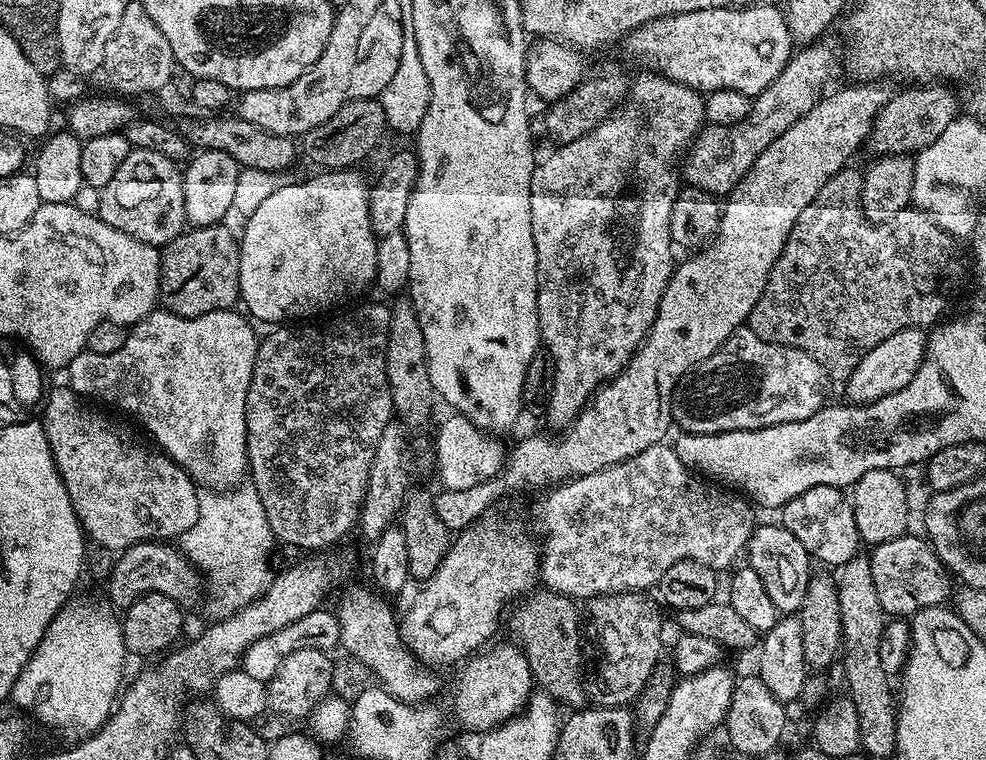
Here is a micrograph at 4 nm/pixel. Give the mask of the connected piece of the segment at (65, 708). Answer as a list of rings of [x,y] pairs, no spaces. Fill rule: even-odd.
[[[78,600],[60,608],[46,626],[42,642],[18,674],[18,682],[14,682],[10,700],[20,710],[36,708],[42,723],[68,736],[83,738],[97,732],[114,711],[125,683],[126,649],[123,635],[104,636],[103,614],[94,605]]]

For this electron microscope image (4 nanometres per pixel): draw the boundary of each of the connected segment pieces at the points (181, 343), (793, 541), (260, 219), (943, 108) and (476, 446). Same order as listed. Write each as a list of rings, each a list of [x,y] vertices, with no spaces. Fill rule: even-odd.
[[[157,310],[142,318],[138,323],[128,328],[126,342],[122,342],[119,350],[114,354],[94,354],[90,351],[83,351],[77,354],[68,363],[66,369],[67,387],[77,392],[81,398],[87,398],[92,402],[99,402],[101,405],[113,404],[124,412],[129,412],[150,435],[153,436],[155,447],[168,455],[176,464],[180,464],[188,475],[196,481],[197,485],[209,484],[212,490],[232,490],[245,479],[248,472],[248,447],[246,446],[246,394],[250,390],[250,378],[254,374],[254,358],[260,345],[260,340],[254,329],[253,321],[247,315],[239,316],[236,310],[225,310],[222,312],[211,312],[210,314],[198,314],[198,318],[182,318],[173,312]]]
[[[764,524],[757,525],[752,531],[746,549],[746,560],[748,566],[758,573],[758,578],[766,586],[770,599],[774,606],[782,614],[799,613],[802,602],[806,598],[806,586],[812,577],[812,559],[808,551],[802,546],[802,542],[791,534],[784,525]]]
[[[320,170],[309,180],[304,180],[301,184],[281,183],[270,198],[262,201],[262,206],[258,210],[247,213],[244,224],[244,233],[239,233],[240,241],[240,261],[238,262],[238,282],[240,283],[240,300],[245,304],[247,315],[253,321],[268,324],[267,326],[280,326],[285,322],[300,322],[305,318],[316,318],[327,308],[332,308],[335,304],[340,304],[343,300],[348,300],[351,296],[356,296],[359,292],[364,292],[369,287],[373,287],[376,279],[376,267],[378,266],[378,250],[376,249],[377,235],[370,222],[370,206],[368,205],[369,181],[364,181],[364,176],[360,170]]]
[[[943,82],[904,86],[897,96],[896,93],[889,95],[886,106],[882,106],[882,110],[876,115],[876,121],[872,123],[872,133],[866,141],[867,147],[869,149],[872,147],[876,156],[906,156],[918,153],[926,146],[930,146],[934,138],[939,138],[946,130],[946,126],[950,126],[950,122],[957,120],[961,112],[962,101],[959,95]]]
[[[448,414],[436,432],[436,448],[434,447],[434,472],[440,475],[440,480],[449,492],[470,490],[470,486],[478,486],[490,478],[494,478],[504,468],[506,448],[499,444],[495,435],[484,432],[474,422],[470,422],[459,414]]]

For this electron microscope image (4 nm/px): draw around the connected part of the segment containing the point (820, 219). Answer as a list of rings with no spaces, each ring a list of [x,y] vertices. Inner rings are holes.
[[[852,166],[841,168],[838,174],[834,174],[828,179],[826,186],[822,186],[822,190],[818,190],[814,202],[810,202],[810,206],[806,206],[806,210],[802,210],[802,214],[798,214],[798,222],[794,222],[794,230],[790,230],[790,238],[786,238],[786,246],[782,250],[778,262],[774,262],[774,270],[770,270],[766,290],[762,294],[762,298],[758,298],[754,310],[748,316],[746,325],[751,332],[758,334],[758,338],[762,338],[766,342],[781,344],[787,348],[802,350],[806,354],[810,354],[810,358],[814,358],[814,362],[818,362],[818,366],[822,366],[825,377],[829,381],[848,381],[850,374],[854,374],[854,366],[858,366],[858,362],[862,362],[862,358],[866,358],[866,354],[870,354],[870,350],[874,350],[874,346],[878,346],[878,342],[886,342],[886,338],[890,338],[890,334],[898,334],[898,330],[907,328],[935,325],[945,315],[943,312],[944,307],[948,304],[948,295],[952,292],[952,280],[956,280],[960,276],[960,252],[956,249],[957,237],[942,230],[942,226],[938,226],[932,216],[927,216],[921,208],[915,206],[898,210],[898,214],[894,214],[894,218],[890,218],[886,222],[871,224],[864,216],[860,205],[860,187],[863,181],[863,175],[859,171],[855,172]]]

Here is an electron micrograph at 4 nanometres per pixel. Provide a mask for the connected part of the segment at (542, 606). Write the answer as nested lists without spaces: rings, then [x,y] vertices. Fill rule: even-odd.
[[[536,590],[523,597],[507,613],[507,616],[509,615],[508,628],[512,631],[513,636],[511,636],[511,639],[518,642],[520,651],[527,658],[533,681],[564,706],[567,706],[567,704],[580,706],[585,703],[584,684],[580,681],[580,663],[583,662],[584,656],[580,653],[580,620],[576,617],[575,606],[577,607],[573,597],[561,596],[551,590]]]

